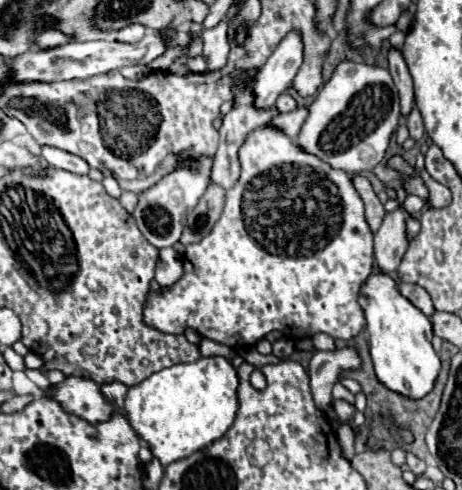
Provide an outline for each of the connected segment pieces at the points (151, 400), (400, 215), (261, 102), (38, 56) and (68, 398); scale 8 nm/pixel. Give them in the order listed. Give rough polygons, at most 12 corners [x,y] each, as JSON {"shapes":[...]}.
{"shapes":[[[228,358],[164,368],[124,412],[162,466],[222,438],[238,376]],[[388,212],[374,234],[382,272],[398,270],[408,250],[406,214]],[[290,32],[254,80],[254,106],[268,110],[302,64]],[[164,40],[70,42],[16,56],[18,80],[72,80],[150,64]],[[66,378],[48,394],[92,424],[118,408],[86,378]]]}

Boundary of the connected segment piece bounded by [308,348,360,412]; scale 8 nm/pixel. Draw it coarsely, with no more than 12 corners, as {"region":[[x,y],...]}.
{"region":[[354,348],[314,352],[310,392],[320,412],[342,370],[358,370]]}

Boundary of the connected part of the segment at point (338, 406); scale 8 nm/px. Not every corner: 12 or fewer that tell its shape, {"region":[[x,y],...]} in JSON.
{"region":[[332,400],[338,420],[350,422],[354,406],[346,400]]}

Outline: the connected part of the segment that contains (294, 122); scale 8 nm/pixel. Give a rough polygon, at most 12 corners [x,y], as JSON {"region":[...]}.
{"region":[[306,108],[274,116],[268,126],[278,128],[288,138],[298,136]]}

